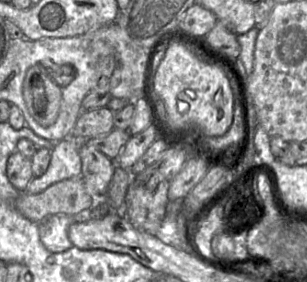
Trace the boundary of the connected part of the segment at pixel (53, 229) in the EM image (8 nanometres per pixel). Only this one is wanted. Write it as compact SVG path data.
M58 213L38 223L39 237L44 247L52 253L60 253L73 246L68 238L68 228L76 222L74 215Z

